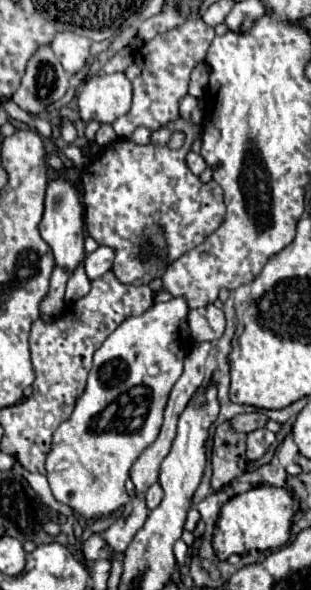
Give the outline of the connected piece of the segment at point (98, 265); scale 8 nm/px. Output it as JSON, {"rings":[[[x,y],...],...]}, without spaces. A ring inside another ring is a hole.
{"rings":[[[99,246],[95,252],[87,254],[85,262],[83,262],[83,268],[85,268],[85,274],[89,280],[97,280],[101,278],[105,272],[111,270],[111,264],[113,264],[113,250],[107,248],[107,246]]]}

